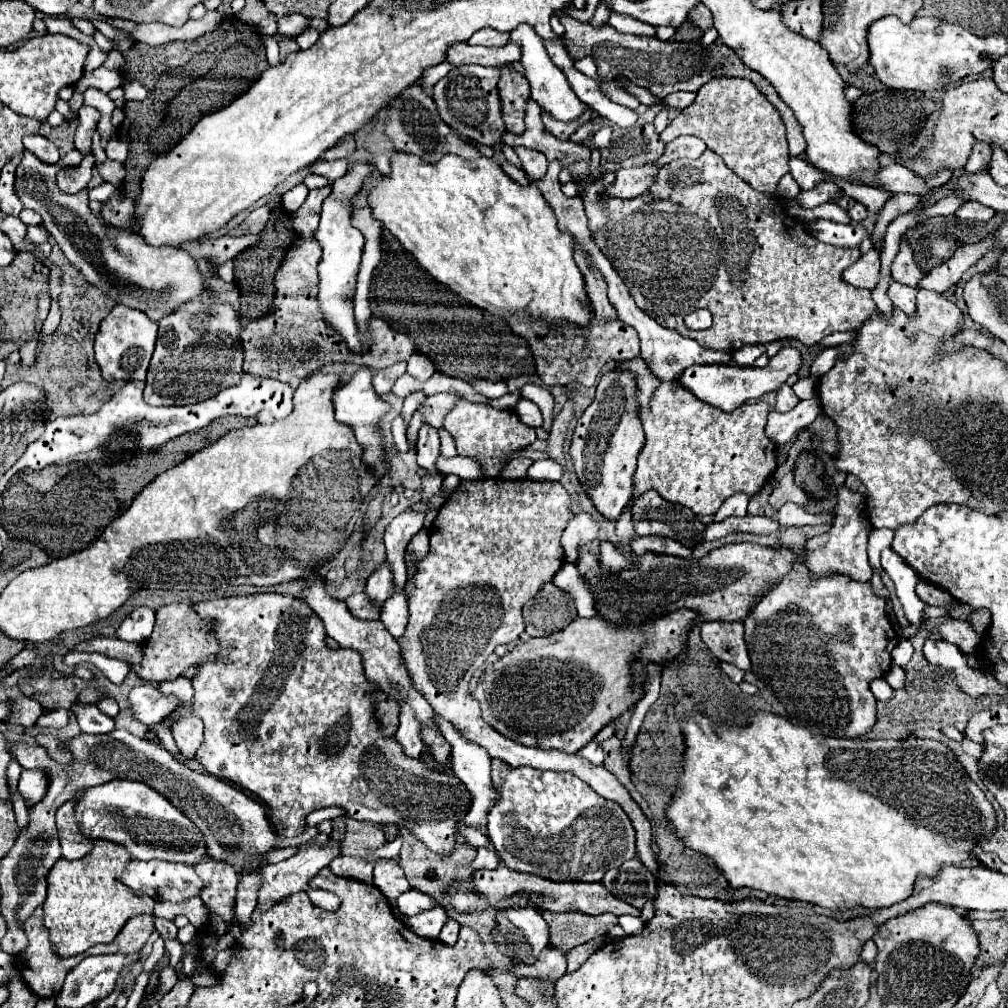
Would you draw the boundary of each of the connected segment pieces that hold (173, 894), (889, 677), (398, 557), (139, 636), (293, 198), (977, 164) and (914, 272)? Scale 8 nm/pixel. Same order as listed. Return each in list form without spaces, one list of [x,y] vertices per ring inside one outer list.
[[[131,860],[123,872],[123,882],[139,894],[169,902],[183,902],[185,898],[197,896],[203,888],[193,866],[163,860]]]
[[[893,664],[893,668],[885,674],[885,680],[889,682],[889,686],[891,686],[893,690],[899,690],[899,688],[903,688],[903,684],[905,684],[905,670],[903,670],[901,666],[895,666],[895,664]]]
[[[405,512],[399,514],[385,530],[385,548],[387,548],[387,564],[393,574],[395,592],[403,590],[407,582],[407,568],[405,568],[405,550],[411,538],[423,528],[425,512]]]
[[[135,608],[117,628],[115,636],[121,638],[121,640],[127,640],[127,642],[141,642],[145,640],[151,630],[153,630],[153,624],[155,624],[155,612],[151,608]]]
[[[303,182],[297,184],[297,186],[293,186],[287,194],[283,194],[283,206],[287,206],[289,212],[295,212],[295,210],[301,208],[301,204],[305,202],[307,192],[309,192],[309,188],[307,188]]]
[[[977,142],[977,146],[973,146],[973,150],[971,150],[965,171],[968,173],[988,171],[989,162],[991,162],[991,146],[985,142]]]
[[[905,238],[901,240],[901,250],[893,260],[893,280],[907,284],[907,286],[917,286],[919,278],[925,274],[923,270],[919,270],[919,266],[913,262],[913,250],[907,246]]]

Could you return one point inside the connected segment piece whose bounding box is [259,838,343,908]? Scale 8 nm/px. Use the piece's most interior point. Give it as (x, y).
(280, 880)

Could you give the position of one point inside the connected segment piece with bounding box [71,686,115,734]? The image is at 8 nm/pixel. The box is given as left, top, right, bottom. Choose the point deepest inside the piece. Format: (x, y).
(91, 720)

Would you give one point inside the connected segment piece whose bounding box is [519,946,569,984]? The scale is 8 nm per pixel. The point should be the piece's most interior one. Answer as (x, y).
(545, 970)

